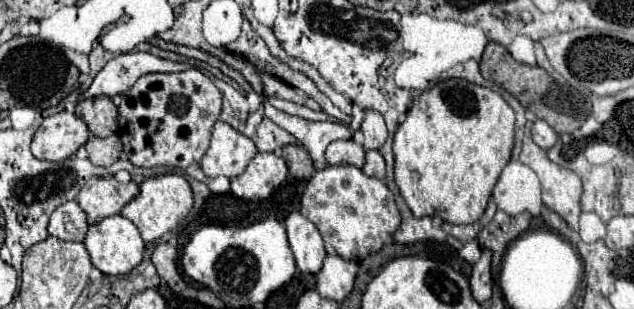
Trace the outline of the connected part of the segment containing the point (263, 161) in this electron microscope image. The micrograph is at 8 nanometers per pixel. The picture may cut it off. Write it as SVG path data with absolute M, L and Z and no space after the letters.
M259 152L243 174L231 180L230 191L243 200L265 200L287 178L283 158L273 152Z

